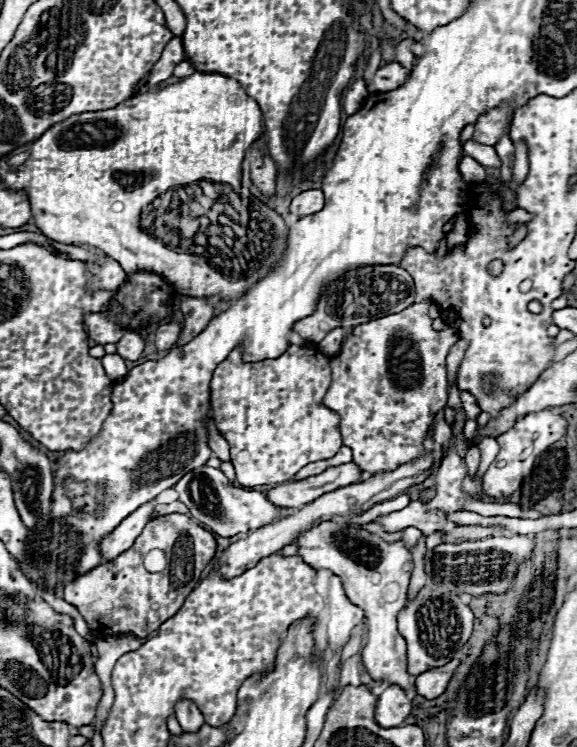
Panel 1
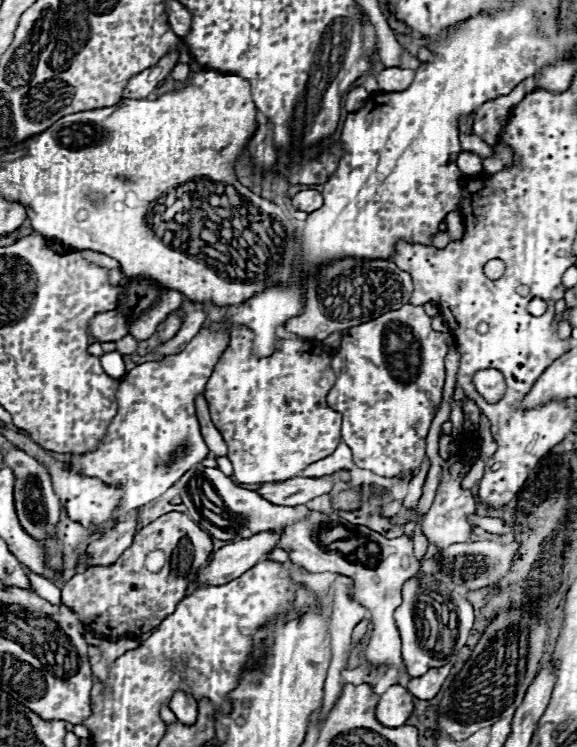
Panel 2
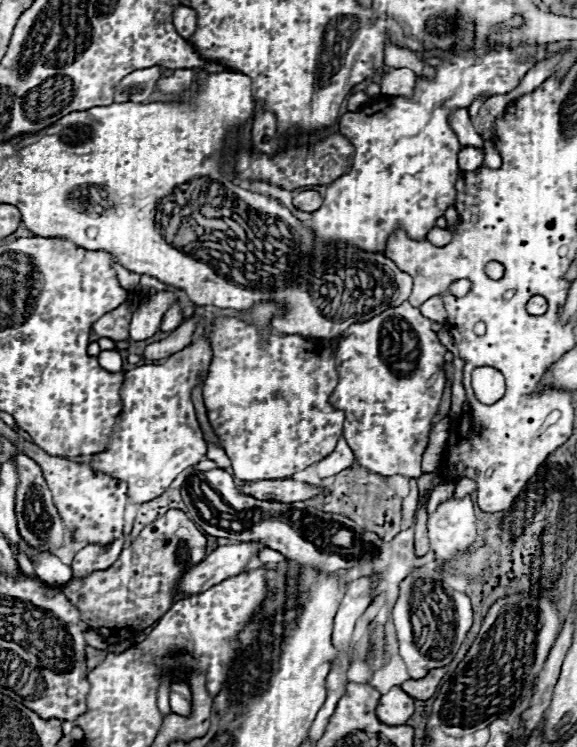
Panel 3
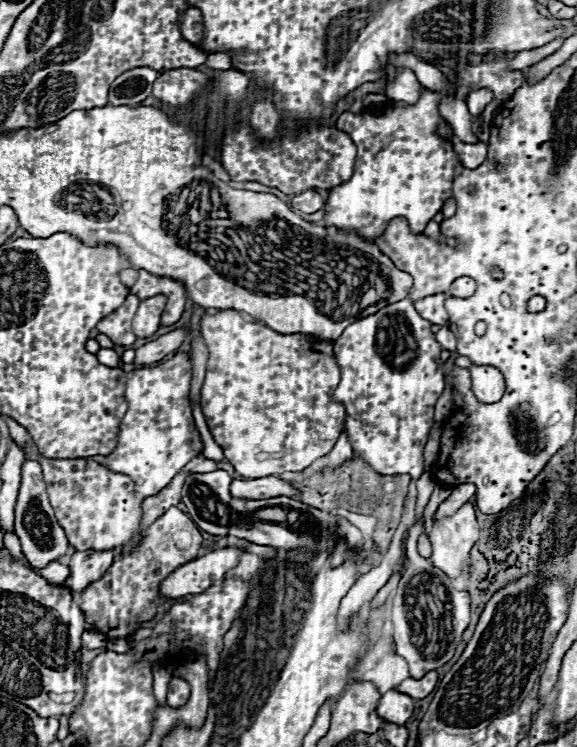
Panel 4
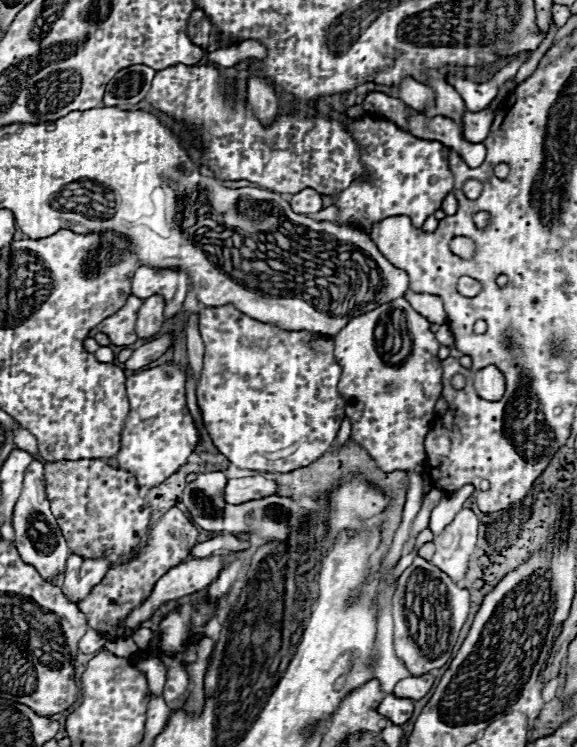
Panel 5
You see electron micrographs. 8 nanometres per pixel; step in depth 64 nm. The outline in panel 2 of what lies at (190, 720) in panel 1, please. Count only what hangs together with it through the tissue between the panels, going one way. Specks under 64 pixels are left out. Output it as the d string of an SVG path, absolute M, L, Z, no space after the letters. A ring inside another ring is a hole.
M176 692L172 702L170 702L170 710L176 714L176 718L182 724L196 724L196 716L198 716L198 702L188 696L186 692Z

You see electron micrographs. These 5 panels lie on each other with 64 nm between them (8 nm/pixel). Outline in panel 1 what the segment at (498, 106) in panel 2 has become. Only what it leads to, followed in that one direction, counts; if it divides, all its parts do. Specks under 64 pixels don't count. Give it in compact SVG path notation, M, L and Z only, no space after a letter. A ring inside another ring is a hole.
M506 106L502 108L494 108L494 110L486 110L486 114L482 114L474 126L474 134L472 140L478 144L486 144L486 146L494 146L500 136L502 130L506 126Z

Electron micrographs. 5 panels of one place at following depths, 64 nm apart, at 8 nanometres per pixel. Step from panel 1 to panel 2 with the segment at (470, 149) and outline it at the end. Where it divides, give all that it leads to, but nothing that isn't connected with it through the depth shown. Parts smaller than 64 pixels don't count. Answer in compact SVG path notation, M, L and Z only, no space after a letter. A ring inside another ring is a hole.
M466 134L466 136L460 136L460 142L462 142L462 150L464 152L472 152L472 154L478 154L482 160L490 158L494 152L492 152L492 146L488 146L486 142L482 142L478 136L474 134Z

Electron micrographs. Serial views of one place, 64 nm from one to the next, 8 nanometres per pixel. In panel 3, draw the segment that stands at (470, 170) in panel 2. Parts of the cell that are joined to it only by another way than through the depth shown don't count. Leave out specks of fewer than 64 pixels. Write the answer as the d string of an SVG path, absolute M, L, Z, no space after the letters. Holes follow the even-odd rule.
M462 148L458 152L458 166L464 172L478 170L482 166L482 160L484 160L484 152L478 148Z

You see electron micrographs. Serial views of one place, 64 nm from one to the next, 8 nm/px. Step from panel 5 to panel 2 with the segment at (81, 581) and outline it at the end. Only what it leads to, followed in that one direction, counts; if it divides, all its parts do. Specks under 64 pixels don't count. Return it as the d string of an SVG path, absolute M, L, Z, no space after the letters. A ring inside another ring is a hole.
M134 514L130 520L118 522L108 534L90 542L90 546L88 546L90 558L84 564L84 568L114 564L122 556L124 548L128 548L132 544L136 532L138 532L138 514Z

